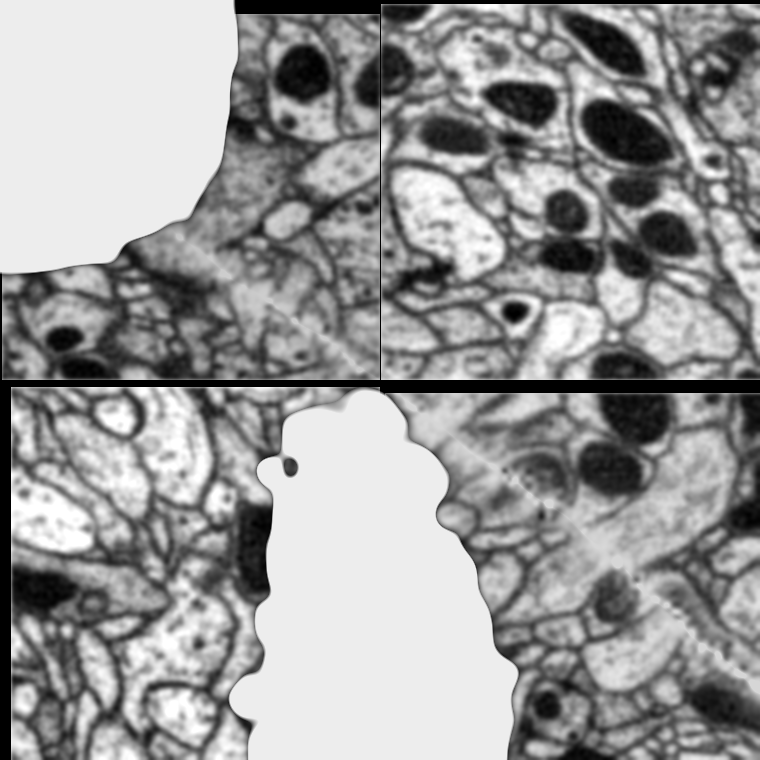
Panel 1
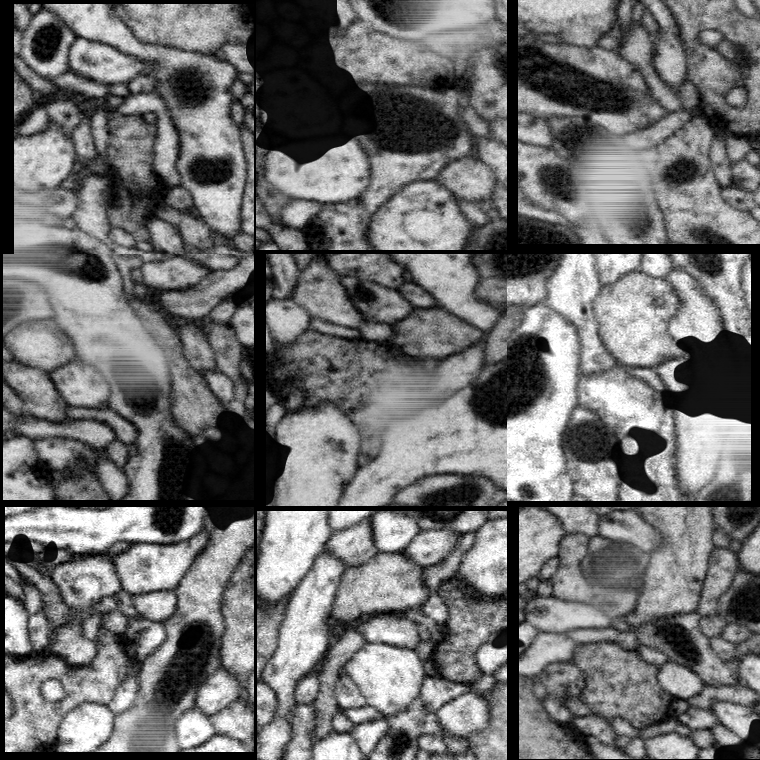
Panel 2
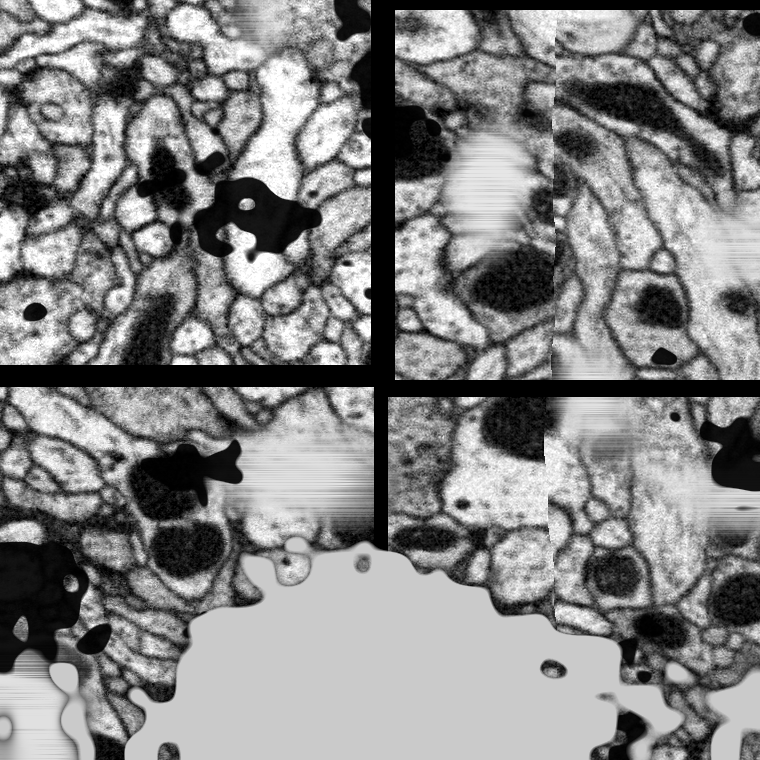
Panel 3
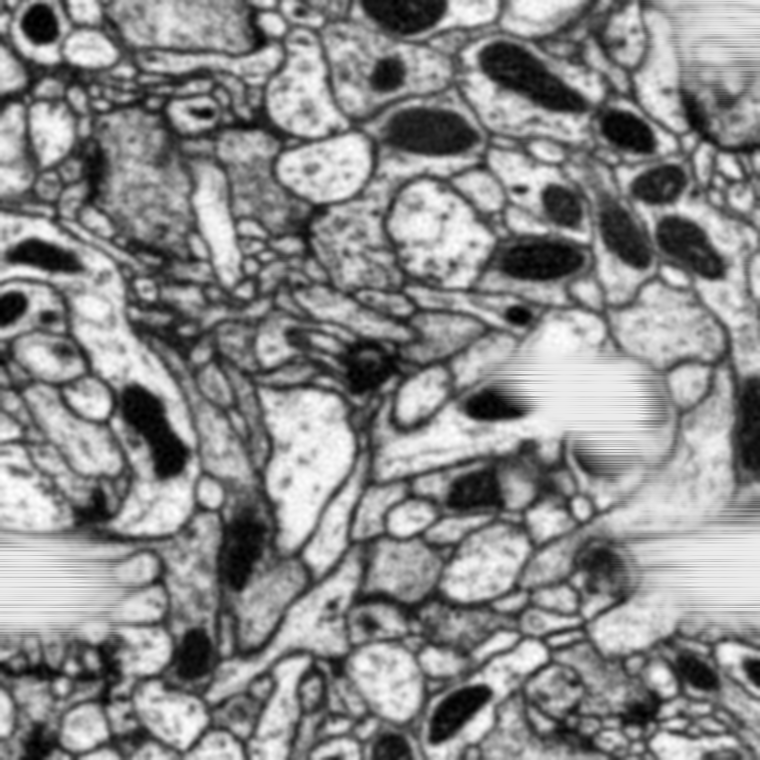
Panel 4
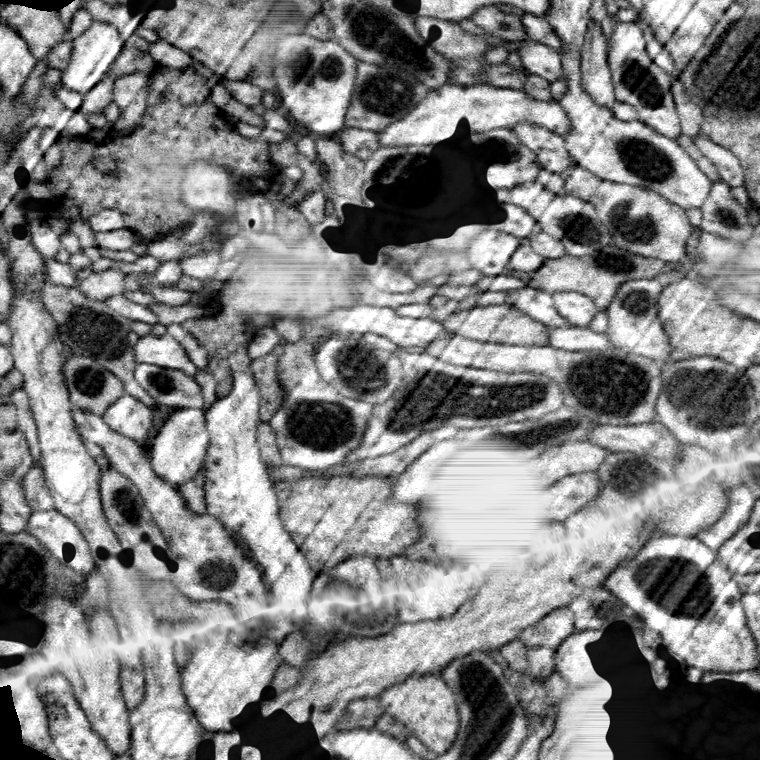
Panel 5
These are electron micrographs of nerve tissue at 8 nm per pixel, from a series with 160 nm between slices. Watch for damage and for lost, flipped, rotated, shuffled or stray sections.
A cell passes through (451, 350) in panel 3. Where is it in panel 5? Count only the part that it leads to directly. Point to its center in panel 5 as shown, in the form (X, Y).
(499, 323)

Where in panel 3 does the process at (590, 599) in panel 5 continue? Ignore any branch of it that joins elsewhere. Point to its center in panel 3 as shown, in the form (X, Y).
(618, 580)

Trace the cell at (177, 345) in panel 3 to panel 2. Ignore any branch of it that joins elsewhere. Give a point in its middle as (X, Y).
(221, 689)

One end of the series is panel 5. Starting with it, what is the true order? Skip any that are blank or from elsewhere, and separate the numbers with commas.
5, 1, 4, 2, 3

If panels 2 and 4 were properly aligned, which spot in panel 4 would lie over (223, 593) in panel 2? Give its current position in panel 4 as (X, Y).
(219, 602)

